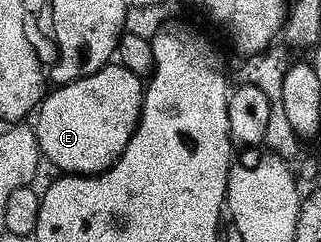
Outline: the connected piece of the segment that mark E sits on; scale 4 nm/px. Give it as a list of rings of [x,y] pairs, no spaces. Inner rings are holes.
[[[111,63],[95,75],[54,88],[41,102],[35,117],[42,158],[65,175],[96,177],[105,173],[127,151],[144,102],[142,78],[120,63]]]

